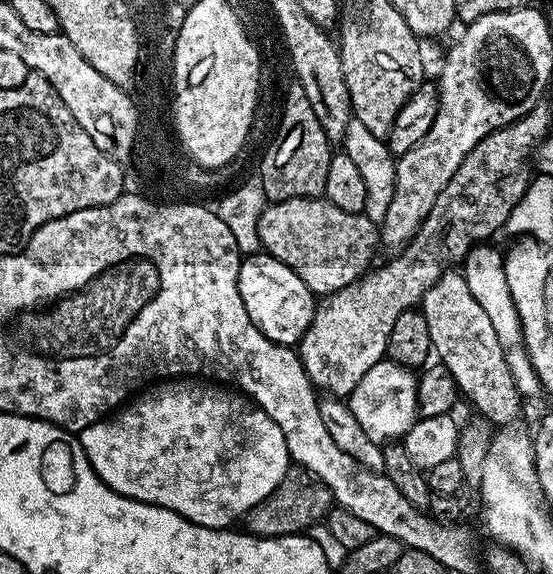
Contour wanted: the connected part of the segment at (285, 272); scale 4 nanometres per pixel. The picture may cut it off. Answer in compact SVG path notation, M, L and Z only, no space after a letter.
M257 252L253 258L245 257L238 272L238 292L250 320L271 342L295 347L306 328L312 323L317 299L312 290L282 260Z

